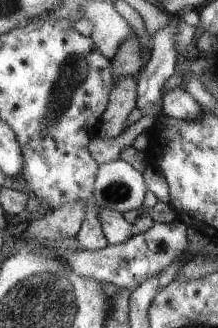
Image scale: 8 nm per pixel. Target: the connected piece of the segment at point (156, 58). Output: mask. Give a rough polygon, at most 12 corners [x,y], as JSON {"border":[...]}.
{"border":[[180,17],[150,39],[139,71],[136,107],[162,115],[162,85],[176,73]]}

